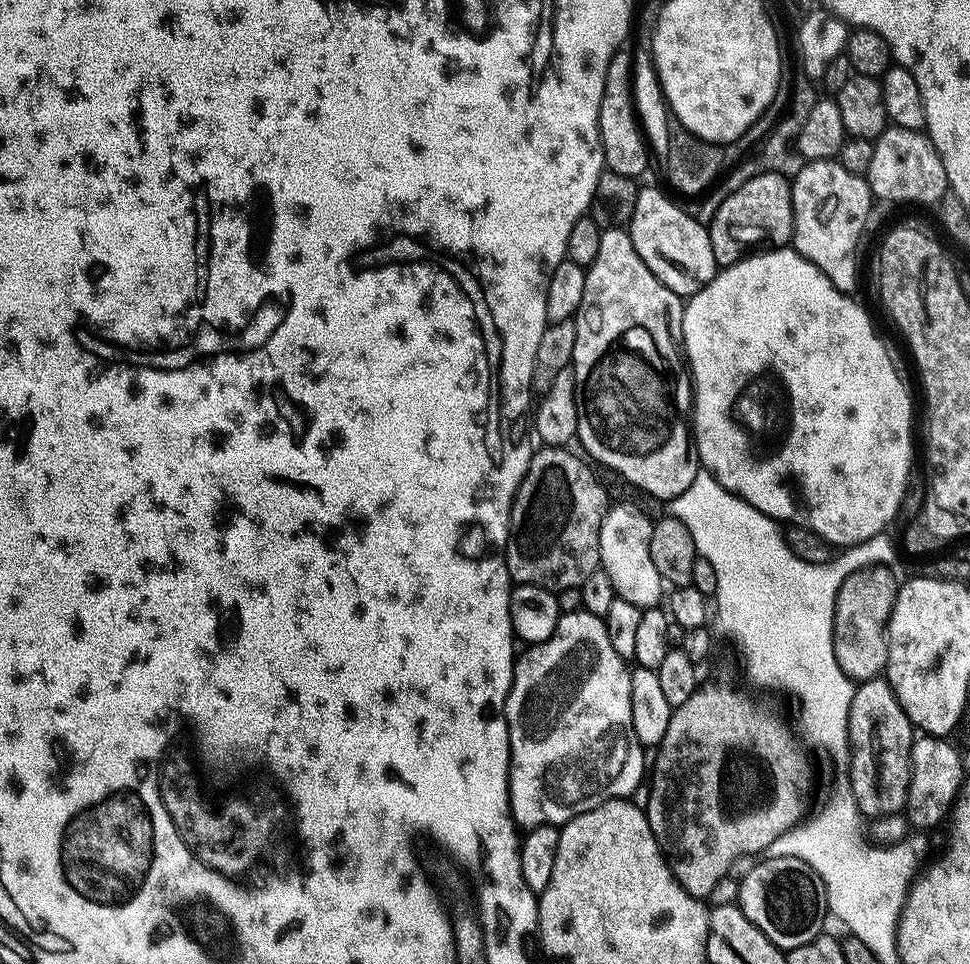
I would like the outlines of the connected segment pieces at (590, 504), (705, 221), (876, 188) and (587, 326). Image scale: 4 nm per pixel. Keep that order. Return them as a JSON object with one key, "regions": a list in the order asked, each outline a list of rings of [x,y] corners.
{"regions":[[[[547,446],[533,451],[532,460],[529,462],[526,474],[522,478],[520,489],[516,492],[516,497],[512,503],[512,521],[508,527],[508,546],[506,549],[508,572],[516,584],[533,584],[539,588],[546,588],[558,593],[567,588],[579,588],[586,582],[586,578],[590,578],[590,574],[594,574],[600,568],[600,527],[604,521],[604,515],[608,513],[610,499],[608,500],[607,494],[604,493],[603,486],[596,481],[595,474],[574,453],[568,451],[572,450],[567,447],[549,448]]],[[[803,74],[797,76],[796,85],[792,88],[792,105],[788,108],[788,117],[769,134],[768,141],[765,142],[764,149],[761,150],[760,157],[757,160],[748,160],[745,164],[738,165],[732,173],[729,171],[699,201],[699,203],[701,202],[700,209],[695,209],[694,212],[698,223],[705,226],[711,224],[714,214],[718,214],[718,206],[722,206],[722,202],[726,202],[726,198],[730,198],[730,194],[734,194],[734,190],[739,190],[745,182],[750,182],[750,178],[754,178],[763,172],[777,172],[783,176],[795,178],[804,169],[806,161],[804,155],[798,150],[796,143],[798,142],[798,134],[802,134],[802,125],[806,123],[806,118],[809,116],[810,110],[816,104],[818,93],[816,93],[817,85],[809,80],[807,76]]],[[[889,126],[874,142],[874,159],[870,161],[870,170],[866,174],[869,188],[877,201],[889,200],[892,204],[932,204],[939,205],[945,192],[949,191],[944,159],[938,154],[938,150],[932,145],[931,140],[923,131],[902,130],[895,126]]],[[[627,227],[606,228],[602,231],[602,242],[598,246],[598,255],[594,262],[586,269],[586,287],[582,289],[582,306],[578,306],[575,314],[576,333],[574,334],[574,354],[572,355],[571,367],[574,370],[576,379],[576,405],[578,406],[578,430],[576,440],[581,444],[594,459],[600,464],[605,464],[612,472],[617,472],[628,484],[633,484],[636,488],[641,488],[644,492],[649,492],[652,496],[664,502],[671,502],[698,474],[698,464],[694,459],[694,448],[690,443],[690,405],[694,400],[694,385],[689,369],[686,367],[686,353],[682,347],[684,331],[682,322],[684,321],[685,301],[674,290],[670,290],[653,272],[646,262],[642,262],[642,257],[638,250],[634,250],[632,235]]]]}

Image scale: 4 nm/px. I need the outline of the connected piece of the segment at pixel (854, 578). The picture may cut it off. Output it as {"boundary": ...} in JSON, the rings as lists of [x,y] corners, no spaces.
{"boundary":[[[874,565],[858,570],[842,582],[834,606],[834,658],[854,682],[875,680],[888,667],[888,619],[892,616],[898,579],[893,569]]]}

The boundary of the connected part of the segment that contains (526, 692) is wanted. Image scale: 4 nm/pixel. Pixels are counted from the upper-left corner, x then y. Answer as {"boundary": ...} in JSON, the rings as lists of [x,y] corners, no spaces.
{"boundary":[[[586,611],[566,612],[546,642],[525,647],[512,669],[512,685],[504,704],[508,720],[510,766],[508,801],[512,820],[521,829],[543,824],[563,826],[578,814],[594,810],[608,800],[631,797],[644,776],[645,745],[634,732],[630,710],[629,661],[623,660],[610,643],[604,617]]]}

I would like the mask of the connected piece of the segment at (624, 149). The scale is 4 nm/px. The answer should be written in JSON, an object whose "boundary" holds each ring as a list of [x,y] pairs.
{"boundary":[[[621,50],[612,56],[610,66],[606,70],[602,106],[598,110],[598,130],[600,149],[604,151],[605,169],[614,174],[640,178],[648,168],[650,149],[644,138],[644,129],[640,126],[640,117],[636,115],[636,103],[632,97],[633,63],[634,56],[631,51]]]}

